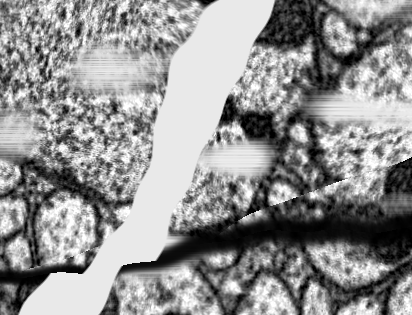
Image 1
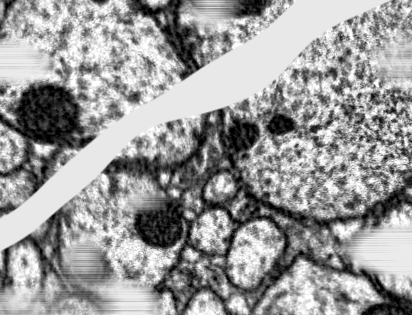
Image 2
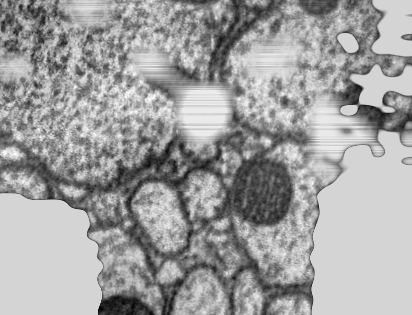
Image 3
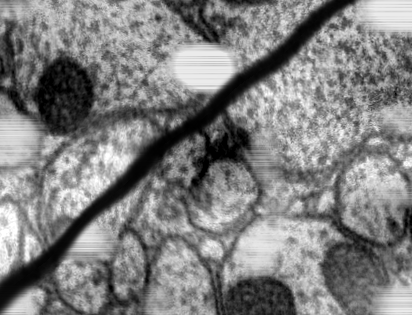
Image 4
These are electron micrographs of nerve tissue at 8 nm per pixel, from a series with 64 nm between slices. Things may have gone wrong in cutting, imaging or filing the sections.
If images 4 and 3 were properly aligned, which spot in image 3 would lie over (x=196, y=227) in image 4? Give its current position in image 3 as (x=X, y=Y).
(x=182, y=250)

